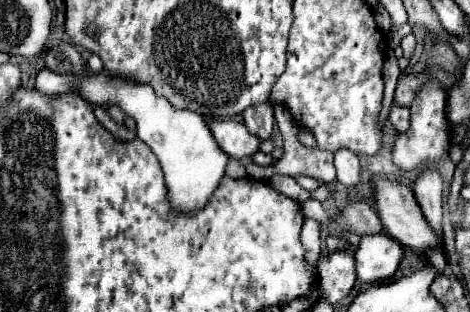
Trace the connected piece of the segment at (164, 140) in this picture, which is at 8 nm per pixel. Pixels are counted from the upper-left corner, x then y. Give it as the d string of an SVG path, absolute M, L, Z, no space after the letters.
M40 70L36 76L36 88L48 96L78 90L84 96L84 100L92 104L100 106L116 104L128 116L132 116L136 120L138 138L144 144L154 146L154 154L164 172L166 200L174 214L188 216L202 210L210 202L214 190L218 188L220 180L226 174L228 156L216 146L216 140L206 120L190 110L174 110L170 104L166 104L166 98L158 98L154 90L150 90L150 86L136 86L134 82L110 78L108 74L88 72L84 78L74 78L74 76L58 76L50 70Z

